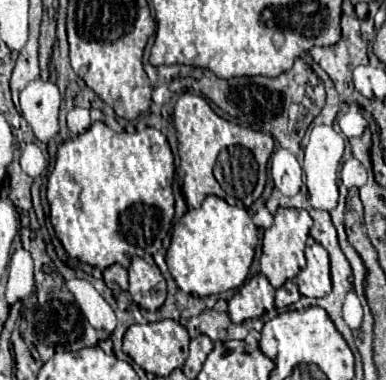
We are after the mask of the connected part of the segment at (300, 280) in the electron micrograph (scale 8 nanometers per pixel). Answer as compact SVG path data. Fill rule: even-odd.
M310 243L306 247L308 265L296 275L296 285L304 297L326 297L332 291L330 259L322 245Z

